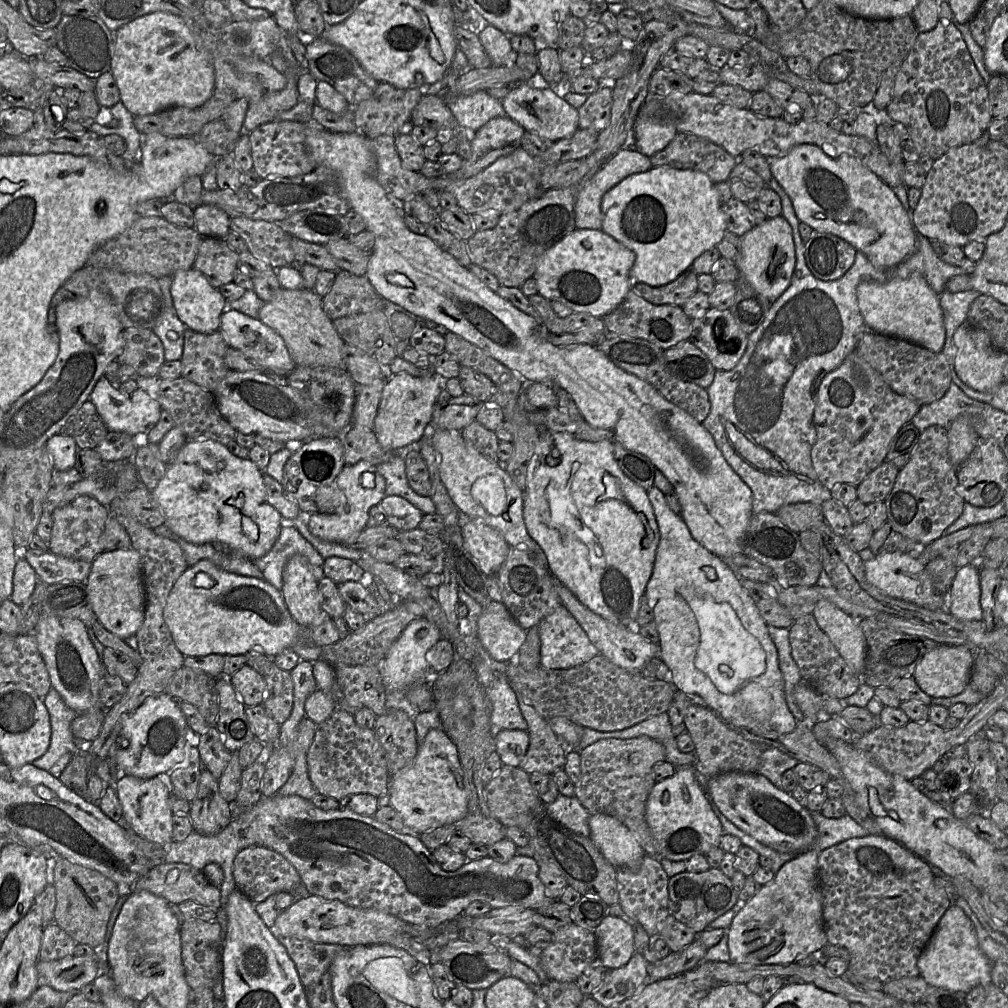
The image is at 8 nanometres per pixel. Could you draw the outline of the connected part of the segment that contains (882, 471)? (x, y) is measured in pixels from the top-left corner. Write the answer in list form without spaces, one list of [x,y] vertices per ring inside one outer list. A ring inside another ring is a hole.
[[[884,461],[857,486],[858,500],[865,504],[884,501],[895,484],[899,469]]]

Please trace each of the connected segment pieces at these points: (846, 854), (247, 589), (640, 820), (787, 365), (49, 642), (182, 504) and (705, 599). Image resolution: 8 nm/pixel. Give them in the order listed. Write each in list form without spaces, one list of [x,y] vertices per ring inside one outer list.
[[[883,835],[848,839],[818,854],[825,932],[829,944],[844,947],[850,953],[846,974],[874,978],[882,983],[919,975],[918,958],[952,904],[935,884],[934,877],[929,863]]]
[[[207,559],[188,566],[175,581],[163,617],[177,649],[185,657],[211,653],[245,655],[251,650],[273,657],[297,642],[325,646],[342,638],[332,618],[304,628],[288,612],[281,589],[263,578],[226,571]]]
[[[639,736],[630,739],[607,738],[600,739],[579,751],[581,758],[581,775],[575,784],[574,796],[588,810],[590,815],[604,813],[615,817],[628,827],[634,834],[644,854],[658,857],[658,845],[647,825],[645,807],[649,793],[656,780],[653,774],[655,764],[665,761],[664,746],[648,736]]]
[[[857,252],[853,265],[842,277],[837,280],[823,281],[812,275],[805,263],[805,258],[796,258],[795,269],[789,287],[778,299],[771,303],[762,324],[748,335],[747,348],[738,364],[732,370],[716,370],[712,384],[706,389],[711,404],[710,412],[701,424],[712,435],[716,446],[723,454],[727,463],[752,490],[753,513],[776,513],[783,505],[797,502],[820,501],[824,497],[826,490],[820,482],[811,461],[811,448],[816,441],[813,413],[817,402],[818,389],[823,378],[829,372],[839,367],[848,355],[855,352],[860,335],[863,332],[871,330],[866,326],[860,312],[857,287],[864,280],[873,281],[871,277],[876,276],[882,278],[887,276],[888,273],[885,269],[889,268],[877,268],[863,253]]]
[[[42,616],[34,633],[49,673],[51,686],[65,704],[78,715],[91,709],[102,709],[99,704],[99,692],[105,669],[88,636],[84,622],[75,618]]]
[[[209,438],[187,439],[165,475],[151,491],[165,518],[165,524],[183,539],[203,544],[220,542],[234,553],[256,560],[269,552],[281,531],[281,514],[267,502],[262,472],[250,459],[232,454],[228,448]]]
[[[654,485],[647,489],[660,532],[660,541],[652,575],[644,597],[653,610],[659,633],[661,660],[669,667],[672,682],[685,694],[700,696],[705,706],[729,725],[745,729],[792,732],[797,721],[790,712],[784,695],[778,652],[769,626],[740,579],[724,559],[709,551],[691,534],[687,524],[668,505],[665,494]]]

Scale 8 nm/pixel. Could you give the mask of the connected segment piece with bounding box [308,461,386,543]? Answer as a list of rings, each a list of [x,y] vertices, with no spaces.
[[[367,461],[345,465],[336,480],[325,488],[325,494],[336,494],[339,505],[330,513],[314,513],[308,520],[310,532],[323,540],[344,542],[367,526],[369,510],[380,504],[386,496],[385,478],[377,472],[376,466]]]

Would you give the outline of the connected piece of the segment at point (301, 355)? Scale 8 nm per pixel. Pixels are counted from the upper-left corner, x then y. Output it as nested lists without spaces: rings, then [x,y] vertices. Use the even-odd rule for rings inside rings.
[[[280,287],[273,299],[262,303],[257,318],[283,338],[297,366],[343,367],[344,341],[335,329],[333,320],[325,313],[322,298],[312,289],[288,290]]]

